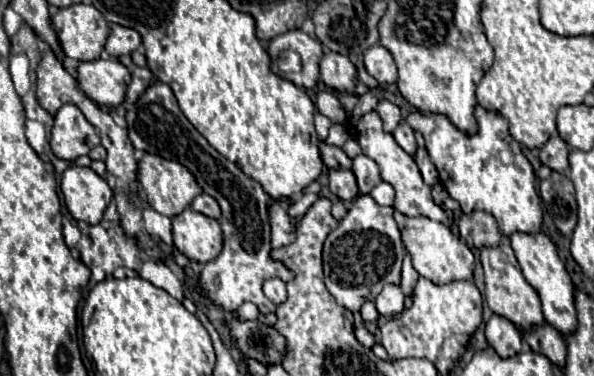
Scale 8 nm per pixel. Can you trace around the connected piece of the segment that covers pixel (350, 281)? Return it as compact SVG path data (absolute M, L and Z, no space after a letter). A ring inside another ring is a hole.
M358 196L352 208L340 220L338 228L332 230L324 242L324 282L332 288L336 302L346 308L360 308L364 300L374 300L382 284L400 280L400 268L404 258L404 246L400 230L394 220L392 206L378 206L372 196ZM378 284L378 286L374 286ZM354 300L358 300L354 304Z

